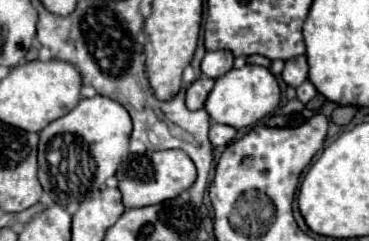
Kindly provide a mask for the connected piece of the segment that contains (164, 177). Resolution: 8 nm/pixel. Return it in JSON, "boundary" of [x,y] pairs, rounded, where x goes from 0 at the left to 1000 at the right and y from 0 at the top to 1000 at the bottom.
{"boundary":[[[442,622],[344,647],[317,697],[322,788],[333,805],[339,863],[382,863],[480,822],[496,788],[512,788],[534,739],[534,697],[496,622]]]}

